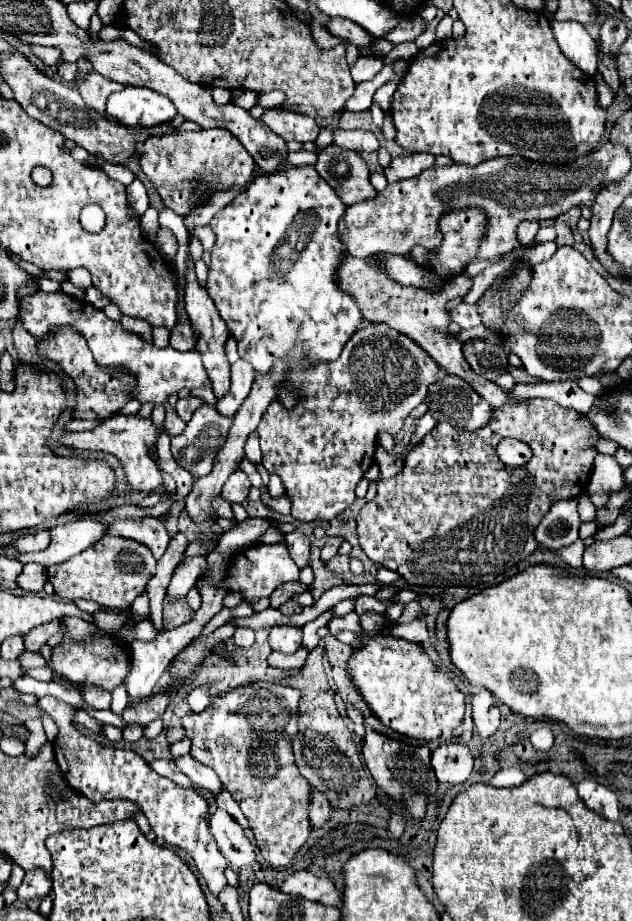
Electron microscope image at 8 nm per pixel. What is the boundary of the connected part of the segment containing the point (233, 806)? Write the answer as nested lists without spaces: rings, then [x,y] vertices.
[[[224,788],[224,792],[220,792],[220,796],[216,796],[216,804],[218,804],[218,808],[226,810],[242,828],[248,828],[248,820],[244,818],[242,810],[238,808],[238,804],[234,802],[234,798],[230,796],[230,792],[226,788]]]

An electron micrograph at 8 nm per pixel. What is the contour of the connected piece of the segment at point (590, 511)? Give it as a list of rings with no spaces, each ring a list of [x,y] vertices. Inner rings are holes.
[[[582,494],[578,498],[578,512],[580,512],[582,522],[588,522],[588,520],[592,520],[596,516],[596,506],[592,504],[592,500],[590,500],[588,494]]]

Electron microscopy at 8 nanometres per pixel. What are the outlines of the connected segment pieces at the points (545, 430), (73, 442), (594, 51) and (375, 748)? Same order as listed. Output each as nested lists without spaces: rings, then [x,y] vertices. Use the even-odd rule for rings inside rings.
[[[536,398],[524,404],[506,404],[494,410],[494,420],[476,432],[460,432],[450,422],[438,422],[422,442],[418,442],[404,458],[402,470],[378,484],[378,494],[358,514],[358,540],[366,556],[388,570],[398,572],[410,586],[448,586],[448,608],[458,600],[474,596],[484,588],[502,582],[506,570],[528,558],[538,542],[534,530],[552,502],[576,498],[584,492],[592,472],[592,460],[598,456],[594,442],[598,442],[592,422],[558,406],[552,400]],[[502,438],[516,438],[530,446],[532,458],[528,464],[510,468],[498,460],[496,446]]]
[[[112,416],[104,424],[100,424],[98,428],[94,428],[90,432],[72,432],[72,434],[68,434],[62,440],[62,444],[74,446],[78,450],[90,450],[90,452],[96,450],[96,452],[118,456],[122,460],[122,464],[124,464],[128,484],[134,490],[152,492],[158,486],[162,486],[160,472],[156,470],[156,464],[152,462],[152,458],[148,454],[148,446],[154,444],[156,438],[158,438],[158,430],[152,426],[152,422],[148,418],[140,418],[140,416]]]
[[[552,20],[552,30],[564,56],[570,62],[574,62],[582,72],[586,72],[588,76],[594,76],[596,60],[598,60],[598,46],[594,38],[586,32],[586,28],[570,20],[568,22]]]
[[[364,722],[364,726],[366,726],[366,736],[364,736],[364,744],[362,744],[362,754],[364,754],[366,766],[372,774],[372,778],[388,796],[392,796],[394,800],[408,806],[410,814],[416,820],[422,820],[426,816],[426,804],[436,794],[436,788],[438,788],[438,780],[430,766],[430,748],[392,740],[392,738],[386,738],[384,734],[378,734],[376,730],[372,730],[370,724]]]

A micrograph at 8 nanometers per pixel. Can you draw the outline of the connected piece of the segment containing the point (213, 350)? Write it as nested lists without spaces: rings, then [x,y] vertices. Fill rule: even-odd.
[[[190,256],[186,260],[184,300],[186,300],[186,312],[188,312],[188,318],[192,322],[192,328],[198,334],[196,350],[202,352],[202,362],[204,362],[204,368],[206,368],[210,380],[212,380],[212,390],[214,390],[216,398],[222,398],[228,392],[228,388],[230,388],[230,362],[226,360],[226,354],[224,354],[224,342],[230,336],[230,332],[228,332],[224,320],[220,318],[220,314],[216,312],[216,306],[214,306],[212,298],[208,296],[206,288],[200,286],[200,282],[198,282],[198,278],[194,274],[194,260]]]

